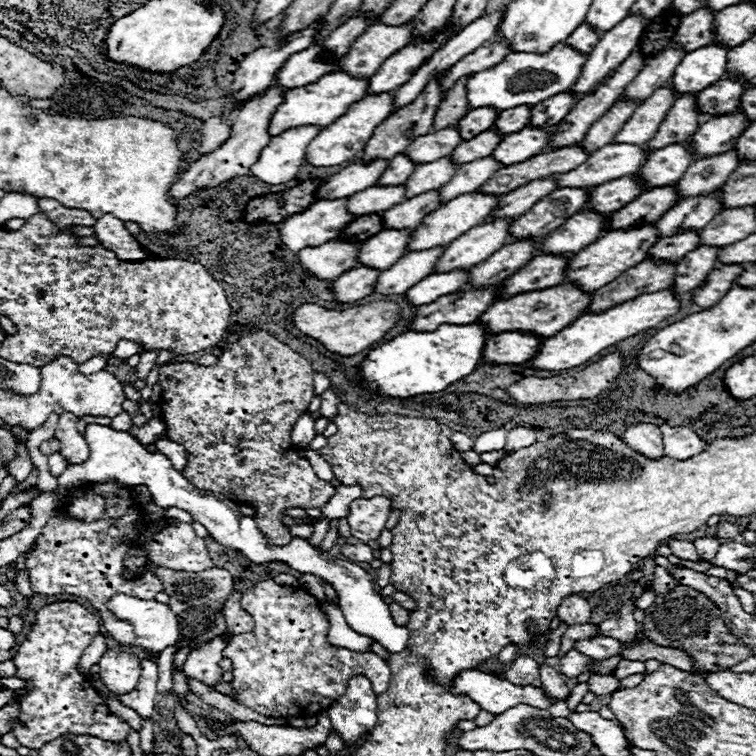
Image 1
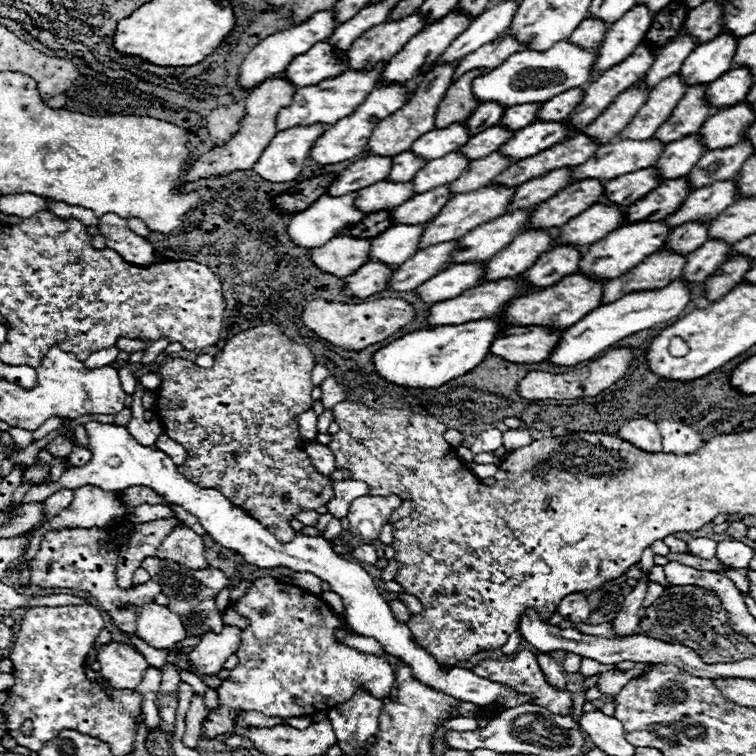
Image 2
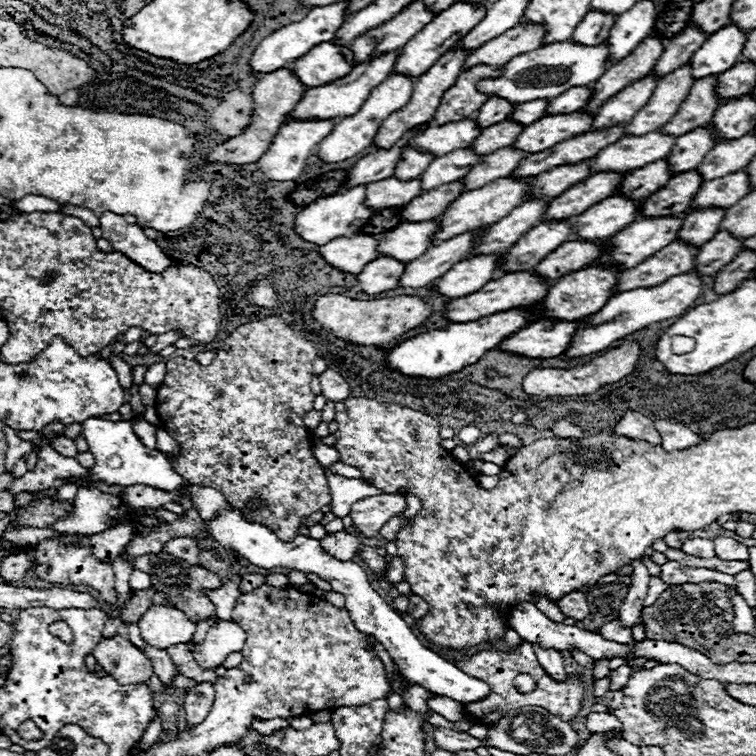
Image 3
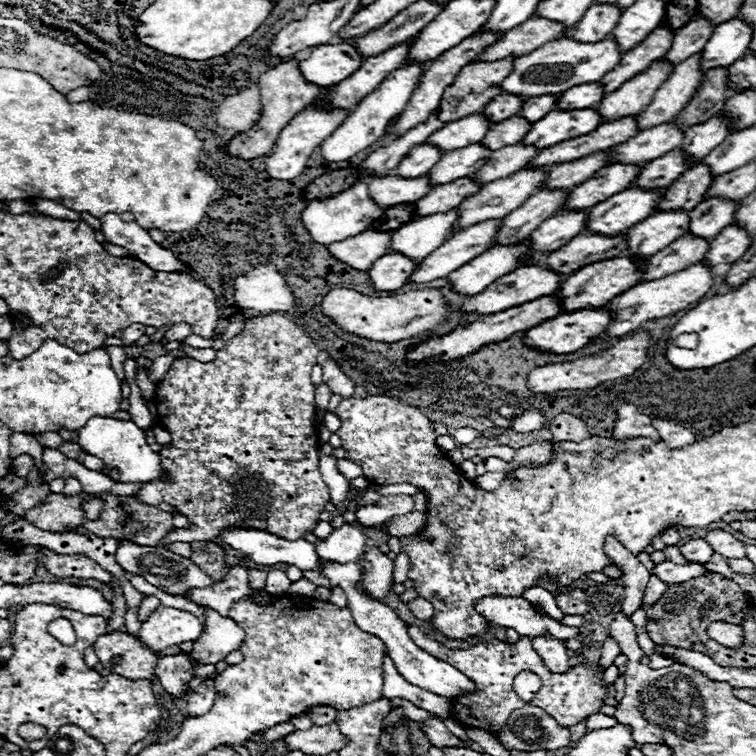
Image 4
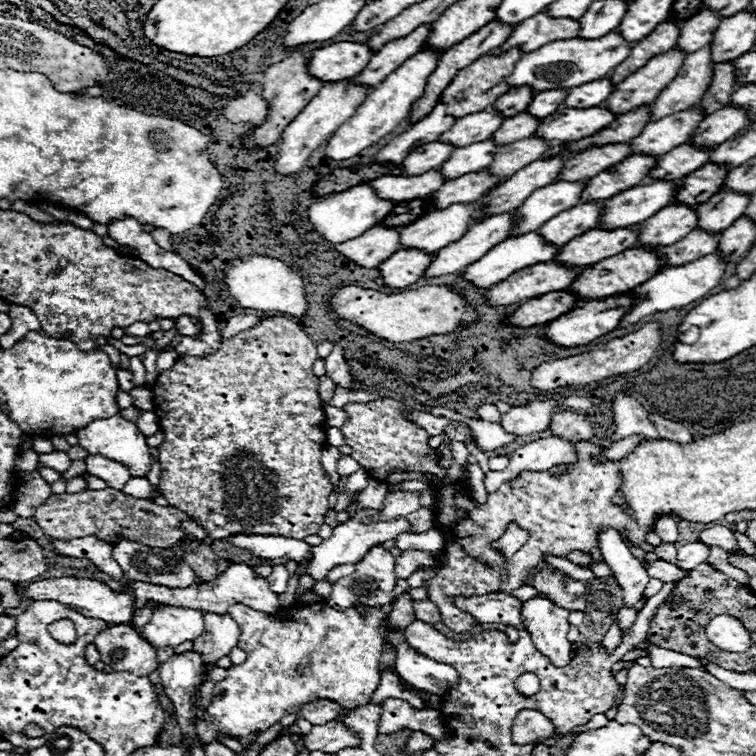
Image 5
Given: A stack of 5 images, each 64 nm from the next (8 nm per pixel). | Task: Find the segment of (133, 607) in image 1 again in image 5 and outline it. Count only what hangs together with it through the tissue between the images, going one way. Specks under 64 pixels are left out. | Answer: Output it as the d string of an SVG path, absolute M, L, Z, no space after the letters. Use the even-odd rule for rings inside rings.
M160 606L154 610L150 622L140 628L140 634L154 648L176 648L182 642L196 640L204 630L202 612L192 608Z

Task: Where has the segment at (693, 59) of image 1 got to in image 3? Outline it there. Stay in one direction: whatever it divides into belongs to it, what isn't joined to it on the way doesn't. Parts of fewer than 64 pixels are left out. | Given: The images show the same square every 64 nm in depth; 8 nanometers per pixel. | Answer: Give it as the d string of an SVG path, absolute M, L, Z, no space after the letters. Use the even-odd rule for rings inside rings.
M728 24L718 30L718 34L712 34L690 58L694 80L704 76L718 76L730 70L742 54L744 40L746 34L734 24Z

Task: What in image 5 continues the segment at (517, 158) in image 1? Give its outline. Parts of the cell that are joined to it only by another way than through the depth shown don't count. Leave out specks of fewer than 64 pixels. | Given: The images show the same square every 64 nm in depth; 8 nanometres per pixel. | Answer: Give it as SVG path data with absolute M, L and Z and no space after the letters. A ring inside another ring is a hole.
M600 106L594 108L560 108L550 118L542 118L538 130L534 132L536 138L544 138L548 142L570 142L580 140L586 136L596 134L604 126L608 126L616 116Z

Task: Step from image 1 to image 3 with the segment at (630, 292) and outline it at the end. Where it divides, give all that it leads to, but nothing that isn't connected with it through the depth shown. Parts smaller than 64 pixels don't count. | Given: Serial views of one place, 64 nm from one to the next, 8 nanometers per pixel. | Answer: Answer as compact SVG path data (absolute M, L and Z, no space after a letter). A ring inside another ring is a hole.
M678 242L664 246L662 250L658 250L658 254L634 266L634 270L624 270L614 288L614 296L620 292L636 290L636 288L658 286L666 282L670 276L688 272L694 266L696 254L698 250L690 250L690 246L678 246Z

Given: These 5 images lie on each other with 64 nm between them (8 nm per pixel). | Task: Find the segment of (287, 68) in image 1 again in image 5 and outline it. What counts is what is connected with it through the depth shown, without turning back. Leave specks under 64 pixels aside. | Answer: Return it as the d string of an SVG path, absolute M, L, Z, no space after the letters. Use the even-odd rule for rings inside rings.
M338 42L324 48L316 48L308 60L308 72L322 82L340 82L354 78L362 72L370 60L366 44Z

